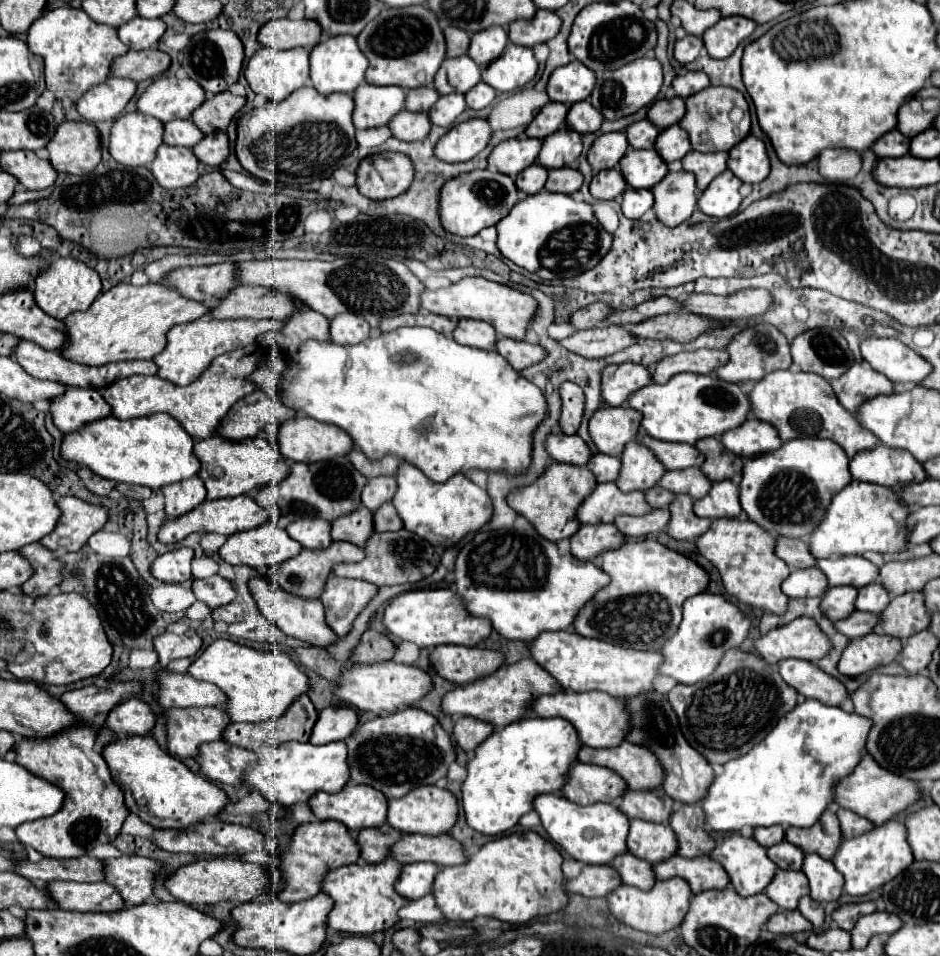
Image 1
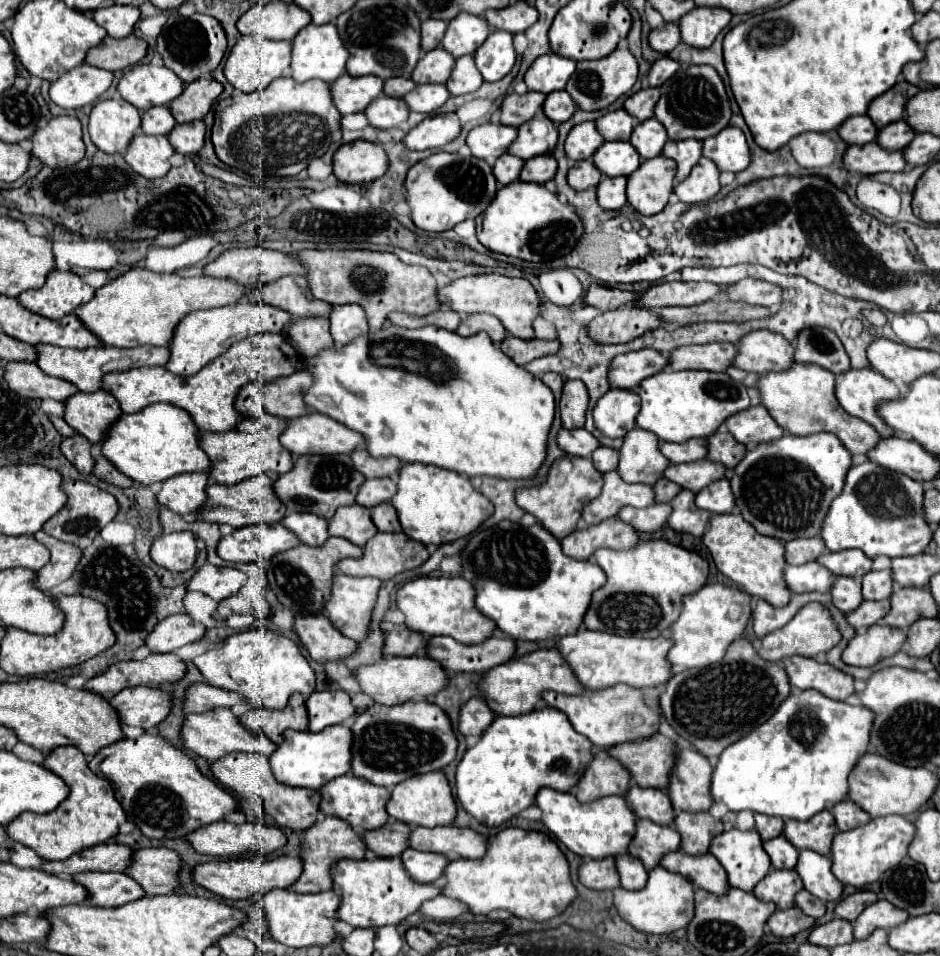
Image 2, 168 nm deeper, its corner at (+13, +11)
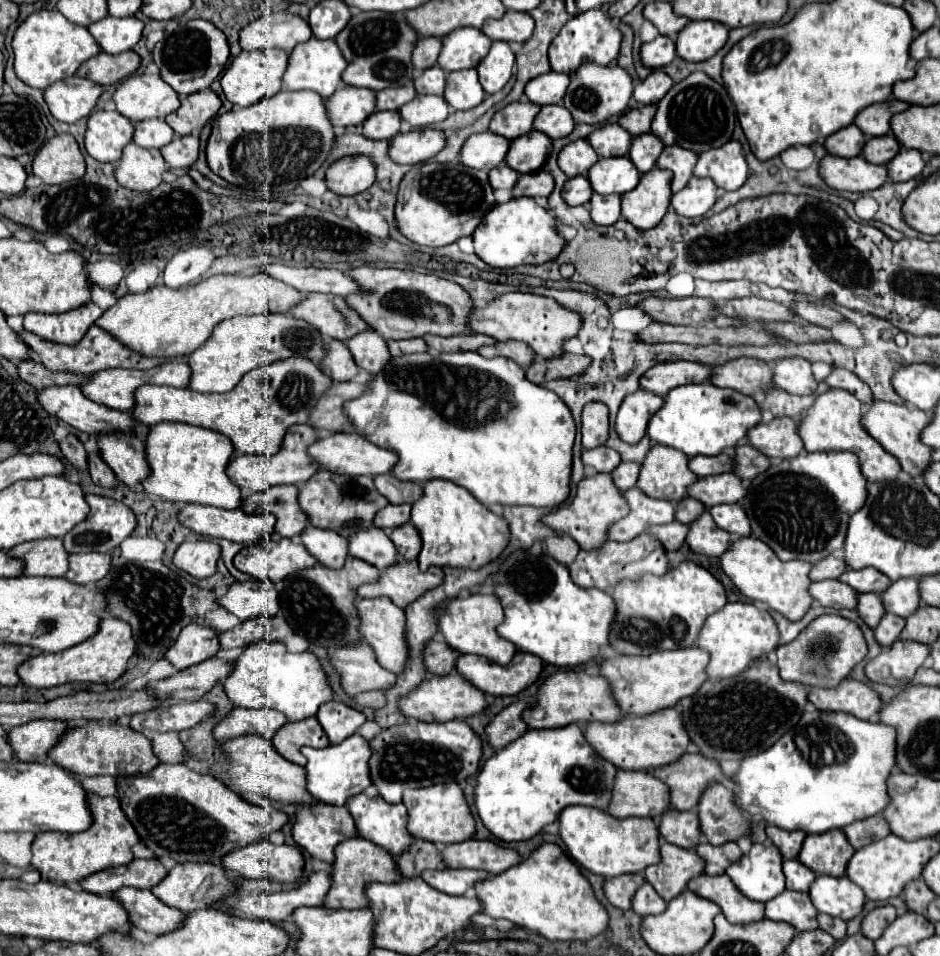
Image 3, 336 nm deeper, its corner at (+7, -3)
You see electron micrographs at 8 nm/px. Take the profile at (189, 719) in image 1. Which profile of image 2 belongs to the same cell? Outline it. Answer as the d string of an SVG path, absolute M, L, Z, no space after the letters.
M228 708L210 710L210 714L192 714L192 716L188 714L182 724L182 740L188 750L196 752L198 756L206 758L208 762L216 762L232 752L256 752L256 754L270 758L274 754L274 750L278 748L266 734L252 734L250 730L246 730L244 724L240 722L240 718L234 716L232 710L228 710Z

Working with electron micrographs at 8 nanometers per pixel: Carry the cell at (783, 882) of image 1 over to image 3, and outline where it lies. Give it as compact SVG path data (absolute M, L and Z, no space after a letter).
M784 890L776 898L768 900L764 906L766 906L764 914L770 920L788 922L796 930L814 930L814 928L818 928L818 922L816 922L818 910L812 906L806 892Z

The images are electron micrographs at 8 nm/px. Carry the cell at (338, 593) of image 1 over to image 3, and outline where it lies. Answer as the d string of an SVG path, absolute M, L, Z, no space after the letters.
M380 596L380 598L370 598L370 600L364 600L364 598L358 598L356 602L356 610L358 610L358 616L360 616L360 634L362 634L362 640L368 642L376 654L376 660L382 664L382 668L398 674L404 664L406 664L406 658L408 658L408 646L406 646L406 640L404 640L404 610L394 606L390 598L386 596Z

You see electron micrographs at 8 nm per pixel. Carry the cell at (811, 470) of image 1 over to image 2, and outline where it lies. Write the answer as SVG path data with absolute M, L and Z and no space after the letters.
M830 432L812 436L786 434L778 440L764 442L750 450L734 468L730 484L736 508L764 536L780 542L814 538L822 530L832 500L842 492L850 466L852 454Z

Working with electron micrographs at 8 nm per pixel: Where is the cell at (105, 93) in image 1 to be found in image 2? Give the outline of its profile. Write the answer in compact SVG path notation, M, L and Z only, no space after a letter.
M80 64L50 84L50 100L60 108L82 108L94 104L112 84L112 72Z

